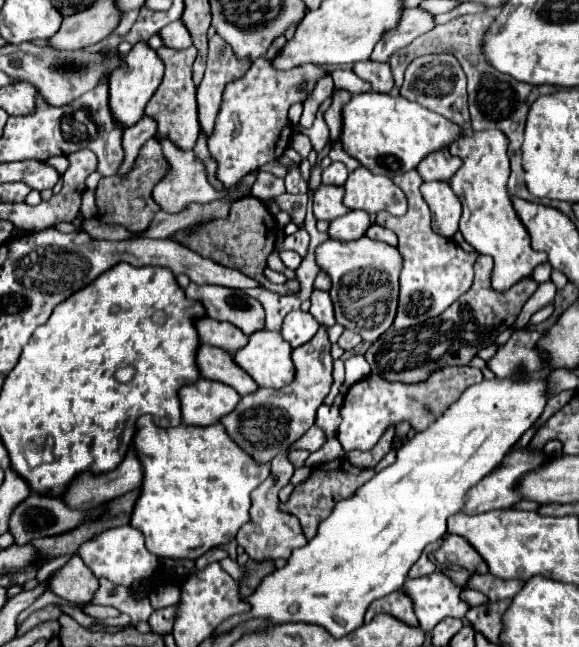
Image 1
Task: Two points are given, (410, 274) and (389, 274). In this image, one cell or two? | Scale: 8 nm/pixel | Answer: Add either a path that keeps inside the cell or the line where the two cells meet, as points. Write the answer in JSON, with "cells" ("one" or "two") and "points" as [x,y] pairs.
{"cells":"two","points":[[392,327],[398,308],[399,276],[403,263],[401,254],[399,254],[399,250],[396,247]]}

